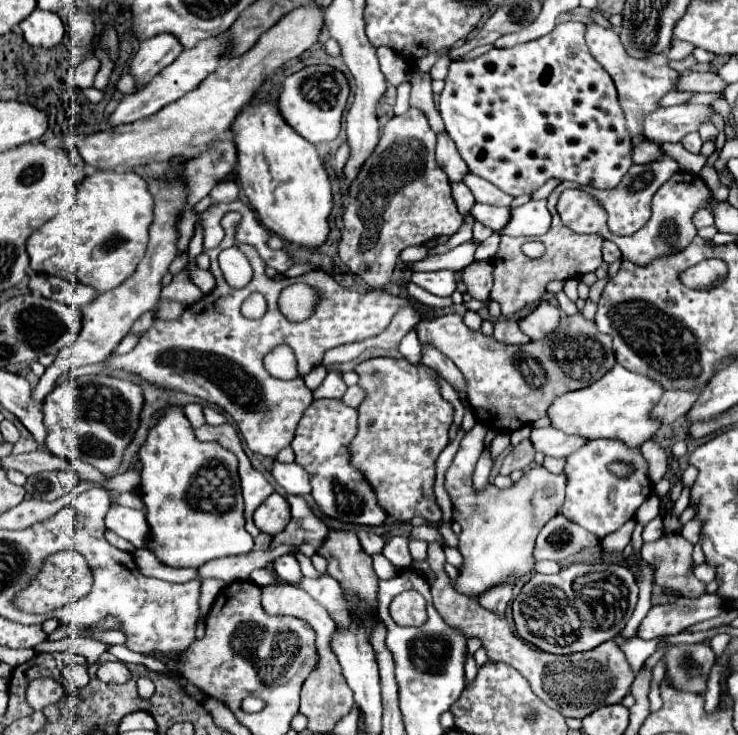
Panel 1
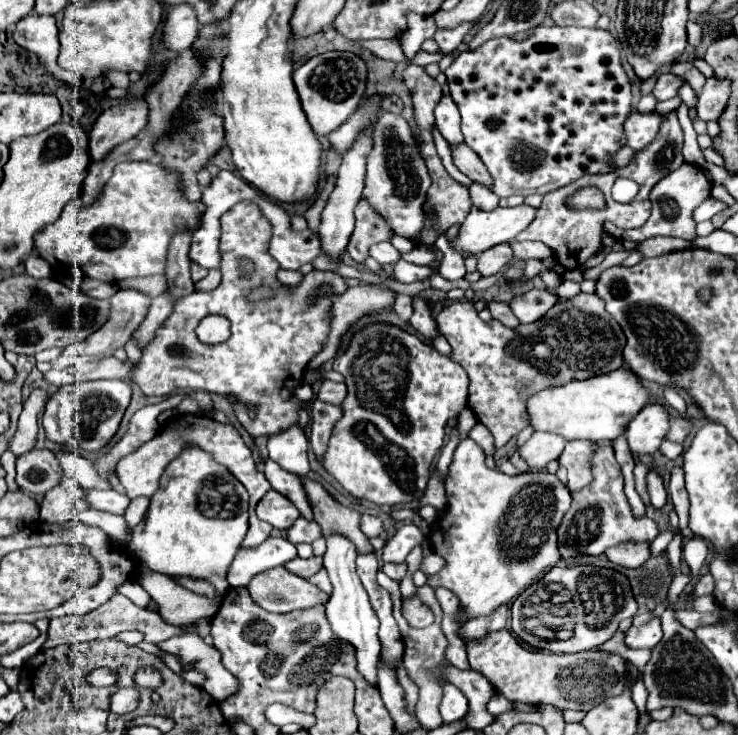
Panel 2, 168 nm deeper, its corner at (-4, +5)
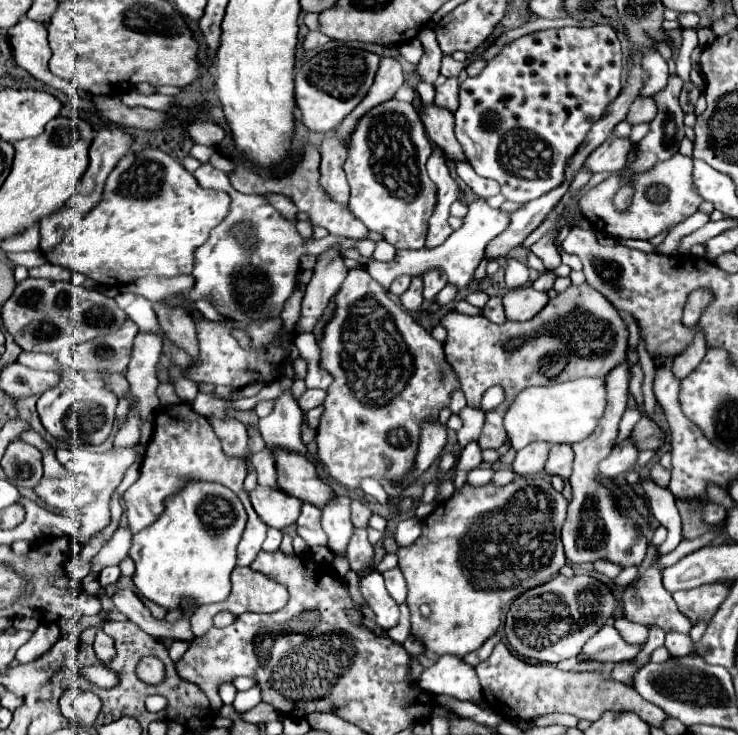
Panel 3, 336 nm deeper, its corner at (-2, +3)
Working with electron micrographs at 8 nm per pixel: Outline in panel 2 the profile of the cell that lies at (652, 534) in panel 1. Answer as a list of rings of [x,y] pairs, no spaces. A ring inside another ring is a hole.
[[[597,442],[599,450],[593,458],[593,474],[595,482],[587,486],[581,494],[573,494],[573,504],[569,512],[563,516],[559,530],[557,530],[557,548],[563,560],[575,558],[579,554],[601,554],[605,548],[627,542],[627,540],[653,540],[659,534],[657,522],[651,518],[635,520],[631,516],[631,508],[627,504],[627,496],[623,492],[623,474],[621,466],[613,456],[611,442]]]

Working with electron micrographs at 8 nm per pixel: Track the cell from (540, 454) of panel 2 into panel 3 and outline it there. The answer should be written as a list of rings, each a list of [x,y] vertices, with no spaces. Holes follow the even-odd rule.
[[[533,442],[529,444],[529,448],[523,448],[521,452],[517,452],[515,460],[511,462],[511,470],[521,476],[535,474],[541,470],[541,464],[545,464],[547,454],[549,454],[549,444]]]

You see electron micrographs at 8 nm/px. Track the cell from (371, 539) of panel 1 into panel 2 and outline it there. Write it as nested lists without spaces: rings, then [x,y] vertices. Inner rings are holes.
[[[361,514],[361,532],[367,538],[377,538],[383,532],[383,522],[377,516],[371,514]]]

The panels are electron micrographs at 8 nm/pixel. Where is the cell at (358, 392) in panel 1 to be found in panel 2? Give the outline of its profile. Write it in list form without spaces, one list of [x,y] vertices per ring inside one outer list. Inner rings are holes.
[[[325,380],[317,392],[317,398],[323,398],[323,402],[331,402],[331,404],[341,404],[345,396],[347,396],[345,382]]]

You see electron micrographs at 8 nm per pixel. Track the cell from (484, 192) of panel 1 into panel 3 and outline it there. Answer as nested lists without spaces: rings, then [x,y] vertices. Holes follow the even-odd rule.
[[[435,102],[419,104],[419,110],[429,138],[437,140],[437,144],[445,144],[445,148],[453,152],[453,162],[465,160],[465,154],[461,152],[461,146],[453,136],[453,114],[447,108],[437,106]]]

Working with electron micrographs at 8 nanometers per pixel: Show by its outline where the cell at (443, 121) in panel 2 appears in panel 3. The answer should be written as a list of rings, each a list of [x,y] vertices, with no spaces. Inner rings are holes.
[[[455,76],[447,78],[445,84],[435,88],[437,104],[441,104],[443,108],[449,108],[451,112],[457,110],[457,94],[459,94],[459,80]]]

